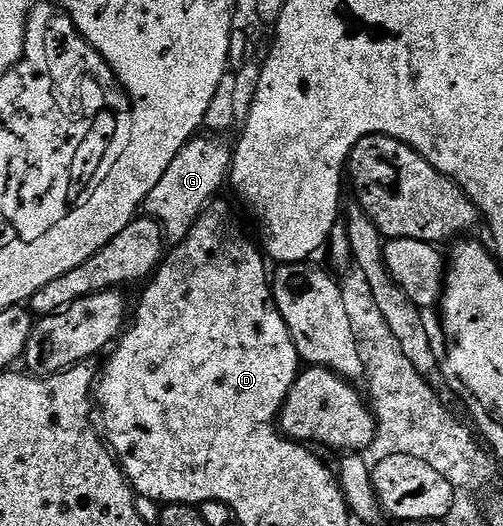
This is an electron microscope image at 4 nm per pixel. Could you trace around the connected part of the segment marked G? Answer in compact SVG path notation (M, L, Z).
M199 135L188 141L177 155L177 159L169 163L169 171L161 175L161 183L157 183L157 187L153 187L153 191L149 191L143 201L142 212L163 228L164 238L171 243L178 243L187 238L203 210L220 196L219 188L228 184L231 175L232 146L227 146L222 141L222 136L203 136Z

